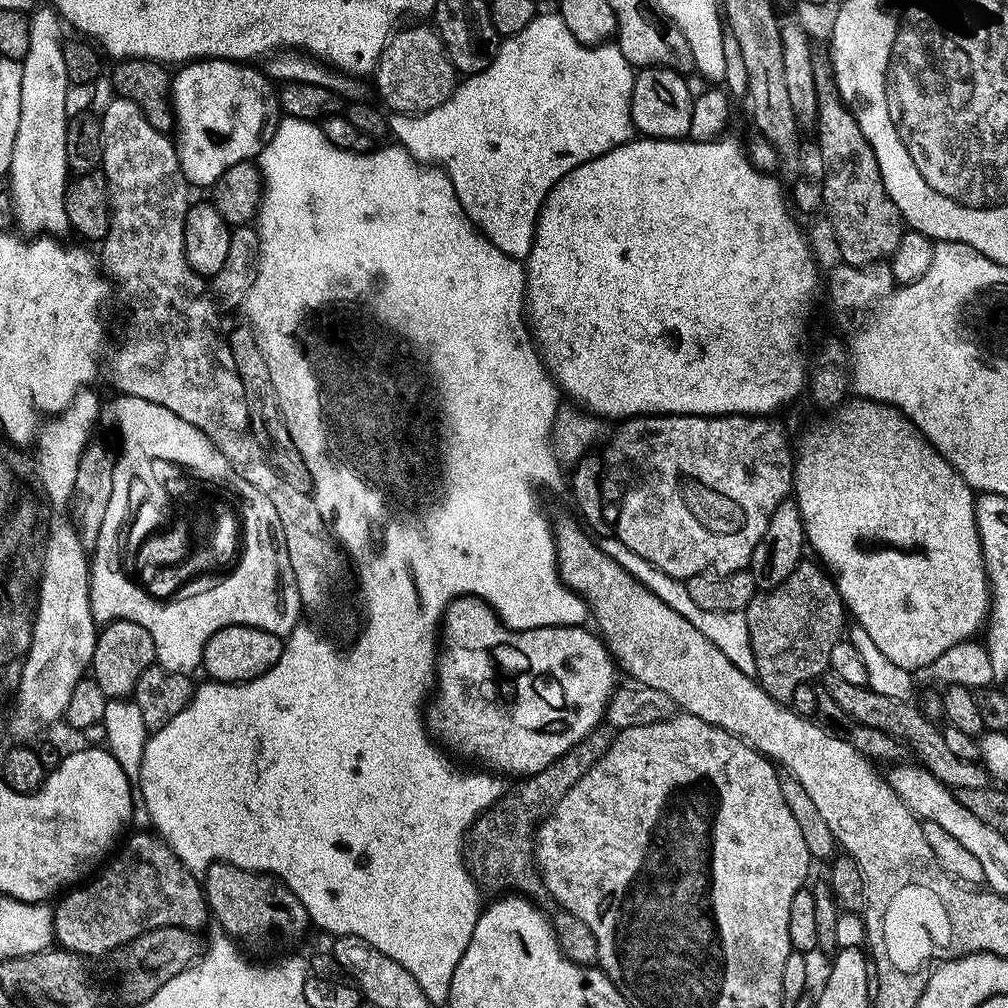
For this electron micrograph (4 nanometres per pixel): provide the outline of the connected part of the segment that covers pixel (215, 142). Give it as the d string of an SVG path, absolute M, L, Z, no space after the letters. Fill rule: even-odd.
M194 60L171 77L174 143L182 174L193 189L211 189L230 166L243 160L255 161L282 119L273 81L261 69L259 72L252 67L256 66L235 60Z

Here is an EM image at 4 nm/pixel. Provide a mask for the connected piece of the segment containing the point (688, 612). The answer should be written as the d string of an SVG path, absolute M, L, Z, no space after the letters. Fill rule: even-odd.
M609 538L608 541L603 541L602 547L611 560L617 560L639 584L644 584L666 606L670 606L670 610L682 614L682 618L686 618L686 622L690 622L690 626L702 630L702 634L706 634L706 638L710 638L710 642L714 642L714 646L718 646L718 650L722 650L722 654L726 654L726 658L730 658L730 662L734 662L734 666L738 666L738 670L742 670L742 674L755 677L754 654L750 646L750 634L743 612L702 610L702 606L698 606L698 602L694 602L694 598L688 592L685 581L662 574L662 570L658 570L650 562L646 562L646 558L638 558L638 554L634 554L634 550L626 547L621 540Z

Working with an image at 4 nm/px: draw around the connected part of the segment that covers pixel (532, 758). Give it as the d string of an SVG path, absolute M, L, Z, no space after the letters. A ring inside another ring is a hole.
M457 596L444 609L442 631L438 636L439 656L434 677L434 693L436 692L436 712L440 716L429 715L426 720L427 727L435 733L441 745L449 749L452 747L456 752L469 752L474 759L484 763L481 765L497 773L517 772L517 777L523 778L533 776L535 772L541 772L543 768L550 766L550 762L562 758L562 754L566 754L578 742L585 740L595 728L600 727L605 719L612 693L618 687L616 661L608 653L608 648L599 635L592 630L587 632L586 629L587 627L584 626L557 626L555 628L527 628L516 632L513 628L500 623L500 617L483 600L479 600L476 596Z

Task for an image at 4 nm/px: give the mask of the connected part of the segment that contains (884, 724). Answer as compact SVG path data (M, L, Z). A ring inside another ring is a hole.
M831 674L823 677L822 683L828 687L832 700L852 720L857 720L859 727L877 728L888 736L893 736L903 742L910 752L917 756L923 767L927 768L934 778L938 778L947 788L953 790L978 790L989 787L990 775L984 764L974 761L963 761L949 751L943 738L942 731L936 728L937 721L927 718L919 707L915 708L912 702L886 698L867 686L853 686L850 682L842 682L842 678ZM912 747L912 748L911 748ZM920 759L920 760L919 760Z

